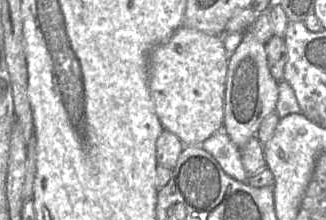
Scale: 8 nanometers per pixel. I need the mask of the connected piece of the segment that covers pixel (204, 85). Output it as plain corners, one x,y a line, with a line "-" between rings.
181,25
171,38
156,47
149,58
149,89
155,112
163,127
174,133
185,145
201,145
223,129
225,91
229,53
222,35
212,35

